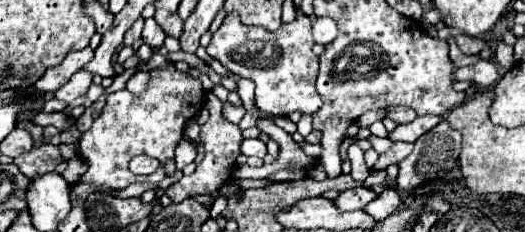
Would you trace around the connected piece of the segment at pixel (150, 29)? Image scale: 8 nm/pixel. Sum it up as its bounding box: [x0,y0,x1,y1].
[143,18,165,50]

